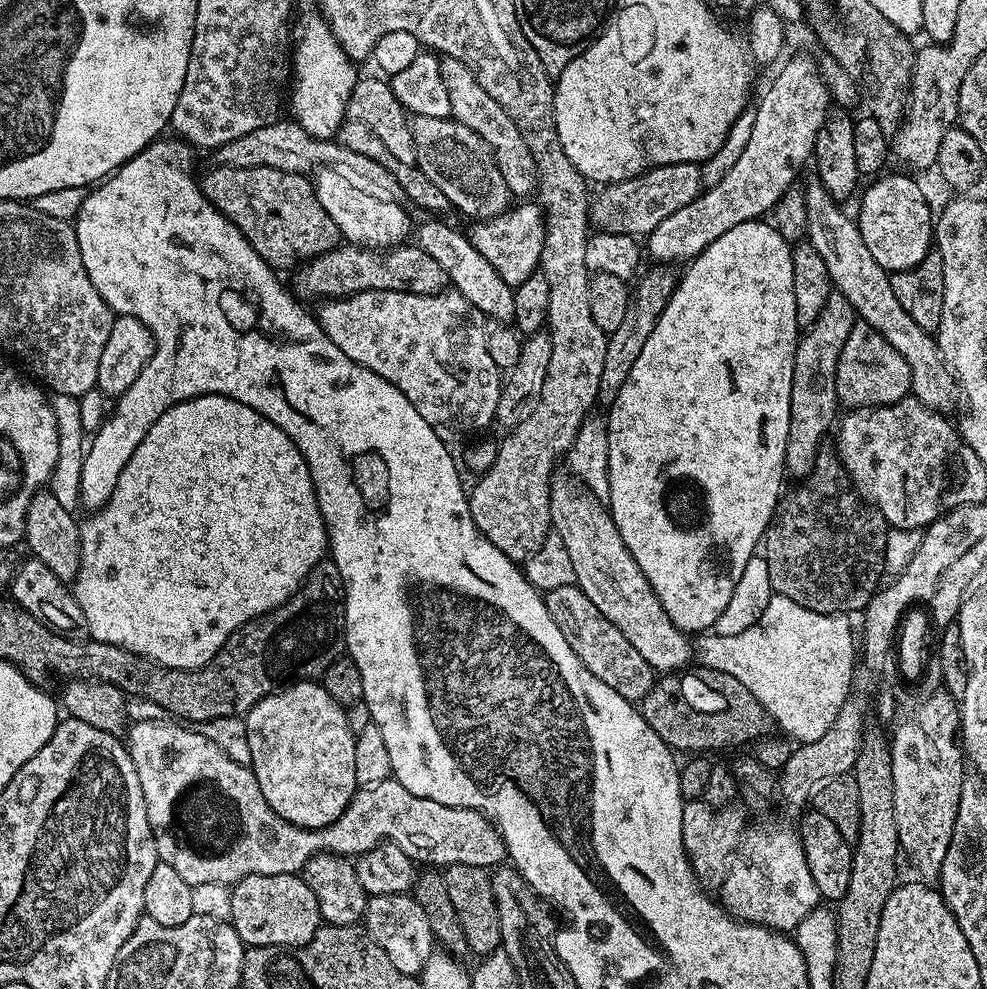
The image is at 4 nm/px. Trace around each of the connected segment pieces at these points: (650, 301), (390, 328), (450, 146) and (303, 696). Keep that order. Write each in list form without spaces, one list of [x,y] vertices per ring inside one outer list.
[[[652,266],[644,277],[639,277],[640,285],[635,285],[631,293],[626,318],[622,318],[618,330],[614,330],[608,336],[608,349],[606,350],[606,362],[602,362],[602,374],[600,375],[599,403],[611,406],[614,398],[618,398],[618,390],[622,390],[626,378],[630,378],[630,370],[634,362],[638,362],[638,354],[642,354],[642,346],[646,346],[646,338],[650,338],[650,330],[658,322],[662,310],[666,310],[666,302],[670,302],[672,292],[678,283],[677,277],[671,276],[669,269],[664,266]]]
[[[366,290],[365,292],[356,292],[353,296],[325,299],[319,308],[318,319],[322,330],[330,338],[330,342],[334,342],[334,346],[338,346],[338,350],[342,350],[342,354],[346,354],[346,358],[374,370],[374,374],[378,374],[382,378],[386,378],[386,382],[398,386],[398,390],[402,390],[402,394],[406,394],[406,398],[410,398],[410,406],[422,418],[426,418],[426,422],[430,422],[430,426],[438,434],[438,438],[442,438],[445,442],[460,440],[463,436],[470,435],[471,432],[482,431],[488,423],[491,425],[495,421],[498,410],[498,394],[502,383],[502,369],[494,366],[494,358],[490,358],[490,354],[486,354],[485,316],[478,310],[478,306],[474,306],[474,302],[466,302],[466,298],[462,298],[460,292],[445,290],[427,296],[426,294],[410,294],[394,290]]]
[[[413,115],[410,120],[412,126],[412,146],[416,150],[416,167],[446,194],[448,204],[456,207],[458,211],[473,216],[473,221],[490,220],[495,216],[501,216],[509,211],[510,193],[506,186],[506,178],[502,178],[502,170],[498,170],[498,162],[474,134],[466,126],[451,118],[422,118]]]
[[[301,680],[271,692],[249,710],[243,722],[246,738],[250,738],[250,767],[262,790],[262,798],[270,802],[270,810],[299,828],[324,828],[333,824],[357,790],[354,770],[356,736],[348,725],[347,711],[326,694],[323,683]]]

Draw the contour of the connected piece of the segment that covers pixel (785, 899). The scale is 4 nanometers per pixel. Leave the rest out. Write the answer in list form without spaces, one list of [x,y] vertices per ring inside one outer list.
[[[780,824],[745,827],[740,846],[732,856],[732,865],[726,874],[722,903],[738,920],[760,924],[775,932],[795,933],[802,918],[822,904],[818,886],[814,886],[814,878],[810,878],[810,866],[806,866],[799,831],[795,827],[783,828]]]

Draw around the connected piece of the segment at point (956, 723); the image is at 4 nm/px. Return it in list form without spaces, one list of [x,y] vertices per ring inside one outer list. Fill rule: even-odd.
[[[939,690],[916,704],[917,708],[901,722],[896,733],[891,733],[892,773],[894,774],[894,822],[898,822],[898,842],[901,853],[916,867],[921,881],[932,882],[942,870],[946,850],[950,850],[950,838],[958,814],[958,802],[966,773],[966,758],[962,753],[962,744],[958,739],[960,731],[960,710],[957,701],[947,692]]]

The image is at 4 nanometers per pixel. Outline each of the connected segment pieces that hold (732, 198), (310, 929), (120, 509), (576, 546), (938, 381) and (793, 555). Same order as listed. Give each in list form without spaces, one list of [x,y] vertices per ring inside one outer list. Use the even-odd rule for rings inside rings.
[[[804,54],[792,57],[793,60],[781,66],[760,105],[755,105],[750,143],[726,173],[726,178],[722,178],[718,186],[704,188],[690,206],[682,206],[682,210],[670,214],[666,222],[658,222],[656,229],[648,233],[646,252],[656,259],[653,261],[672,266],[675,260],[695,260],[710,242],[722,238],[726,230],[734,230],[734,226],[742,222],[767,217],[767,212],[769,215],[784,193],[797,183],[796,175],[807,160],[809,163],[813,159],[818,130],[822,130],[822,122],[830,111],[830,95],[824,77],[818,74],[817,61],[807,60],[809,57]]]
[[[250,874],[231,885],[232,901],[230,923],[238,938],[248,948],[274,946],[275,948],[301,948],[321,928],[318,898],[304,881],[303,875]]]
[[[196,396],[192,400],[183,400],[178,406],[166,410],[166,414],[162,418],[158,418],[158,422],[154,426],[150,426],[146,438],[142,438],[138,450],[134,450],[134,454],[130,458],[130,462],[126,462],[126,470],[122,470],[122,474],[118,474],[118,486],[114,486],[114,494],[110,498],[110,502],[105,508],[99,509],[95,514],[89,516],[92,517],[80,524],[80,573],[76,575],[74,581],[74,595],[82,606],[82,614],[86,614],[89,637],[110,646],[122,646],[122,650],[130,650],[134,654],[145,656],[147,660],[153,660],[156,664],[164,664],[168,668],[201,668],[202,665],[209,664],[213,651],[222,647],[228,641],[230,634],[236,632],[241,625],[256,616],[273,612],[277,604],[285,604],[303,586],[304,579],[312,573],[314,566],[318,566],[320,561],[325,559],[326,553],[329,551],[328,528],[324,525],[324,519],[320,513],[308,463],[302,458],[298,446],[294,446],[292,439],[278,426],[274,426],[274,422],[270,422],[265,416],[258,414],[250,406],[246,406],[244,401],[225,396]]]
[[[560,470],[552,477],[550,514],[552,528],[562,538],[566,554],[570,554],[575,585],[602,610],[602,618],[622,630],[626,642],[646,658],[653,673],[679,673],[687,669],[694,660],[693,641],[676,625],[679,623],[664,609],[664,604],[658,602],[658,594],[654,594],[646,574],[642,574],[638,562],[634,562],[626,542],[622,542],[611,511],[571,472]]]
[[[812,178],[804,186],[803,193],[806,202],[805,237],[826,263],[835,291],[845,296],[850,306],[856,308],[857,317],[863,323],[874,326],[874,330],[878,330],[878,334],[882,334],[882,338],[886,338],[886,342],[906,358],[907,365],[911,368],[913,397],[928,408],[939,412],[949,411],[954,382],[951,371],[940,355],[933,333],[922,330],[914,322],[914,318],[910,318],[910,314],[902,310],[898,298],[894,298],[889,273],[878,266],[878,262],[874,262],[874,254],[870,254],[870,250],[866,250],[866,242],[862,242],[859,223],[843,212],[843,207],[833,199],[820,180]]]
[[[820,455],[811,474],[803,477],[797,484],[800,485],[789,496],[787,493],[783,497],[782,503],[779,505],[776,515],[772,517],[772,522],[768,526],[768,531],[764,533],[762,541],[762,555],[770,570],[770,582],[772,583],[773,593],[777,596],[790,598],[790,602],[798,602],[798,606],[806,606],[806,610],[814,610],[818,614],[835,616],[837,614],[853,614],[852,612],[856,612],[856,614],[863,613],[882,584],[880,575],[884,572],[884,551],[888,548],[889,524],[884,521],[884,515],[878,509],[865,506],[862,503],[861,497],[856,489],[852,487],[852,481],[849,480],[847,472],[844,471],[843,464],[840,463],[835,455]]]

